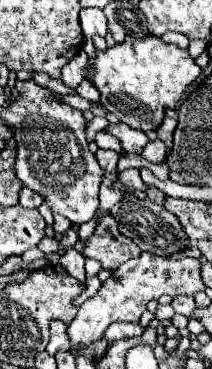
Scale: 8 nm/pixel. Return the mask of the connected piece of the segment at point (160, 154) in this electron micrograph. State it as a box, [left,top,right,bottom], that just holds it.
[142,139,168,163]

